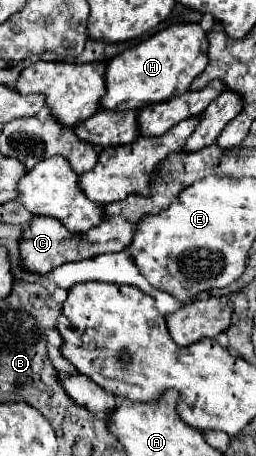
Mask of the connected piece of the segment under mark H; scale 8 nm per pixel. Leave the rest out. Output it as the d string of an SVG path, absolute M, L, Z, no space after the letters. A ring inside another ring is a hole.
M174 24L138 42L112 58L106 66L106 94L100 98L104 110L140 110L184 94L192 80L206 68L208 40L200 24Z

